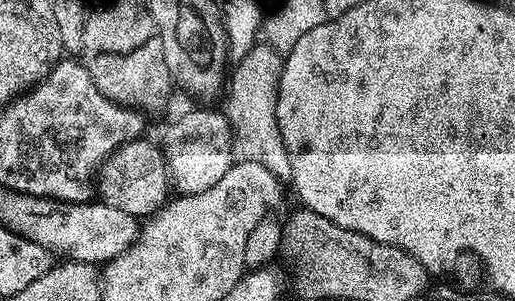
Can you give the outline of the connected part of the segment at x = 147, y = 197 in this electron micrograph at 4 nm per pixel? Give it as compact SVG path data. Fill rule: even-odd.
M146 140L124 142L113 155L107 157L96 178L96 189L101 200L107 201L112 207L120 207L120 211L128 211L128 215L139 219L157 213L172 193L166 154L159 146L157 149L152 142Z

